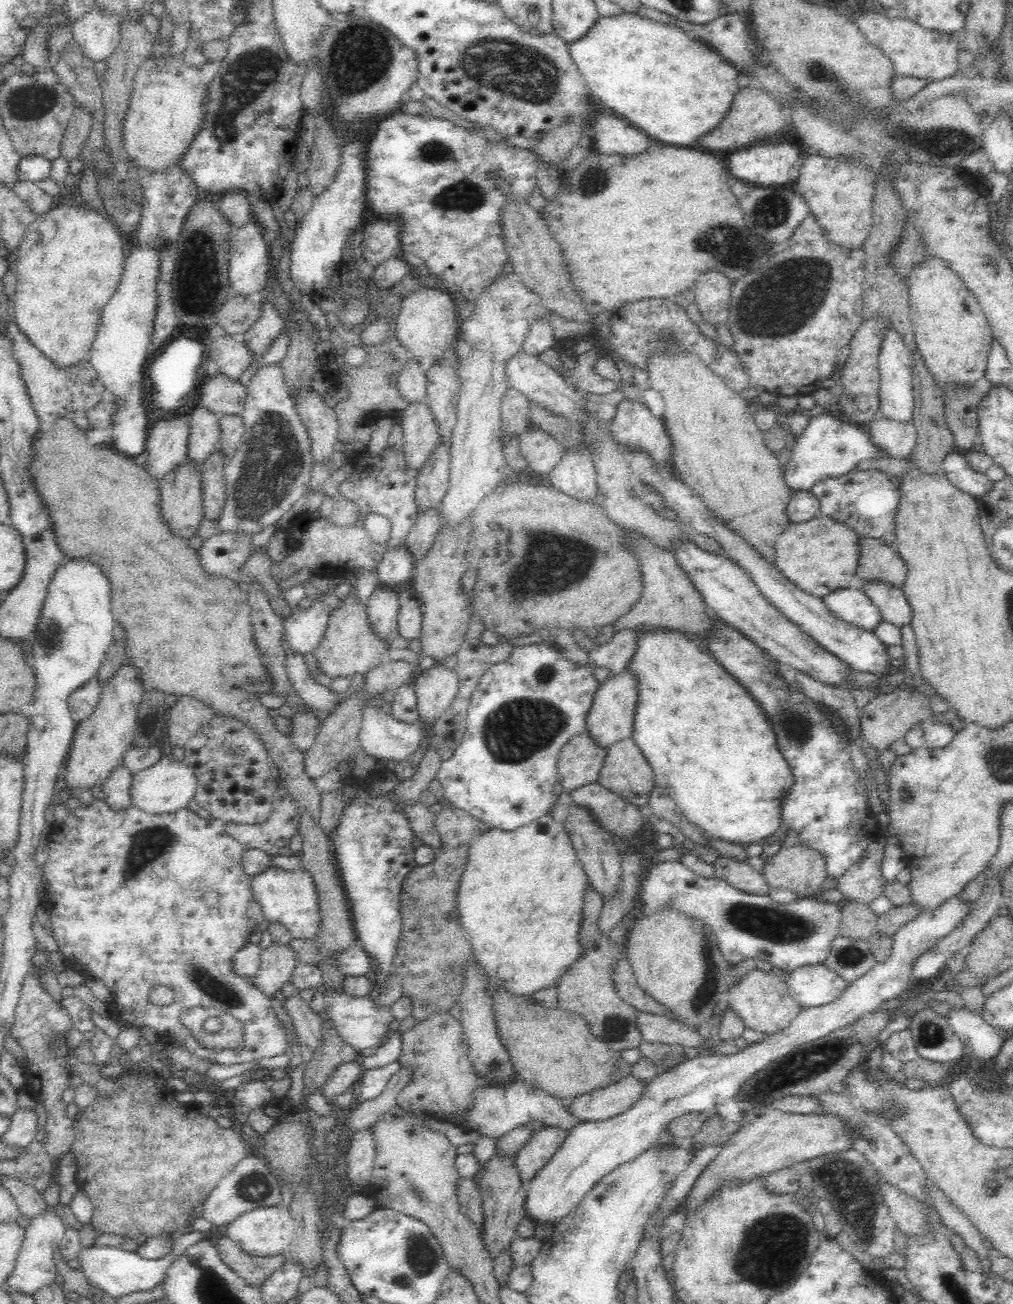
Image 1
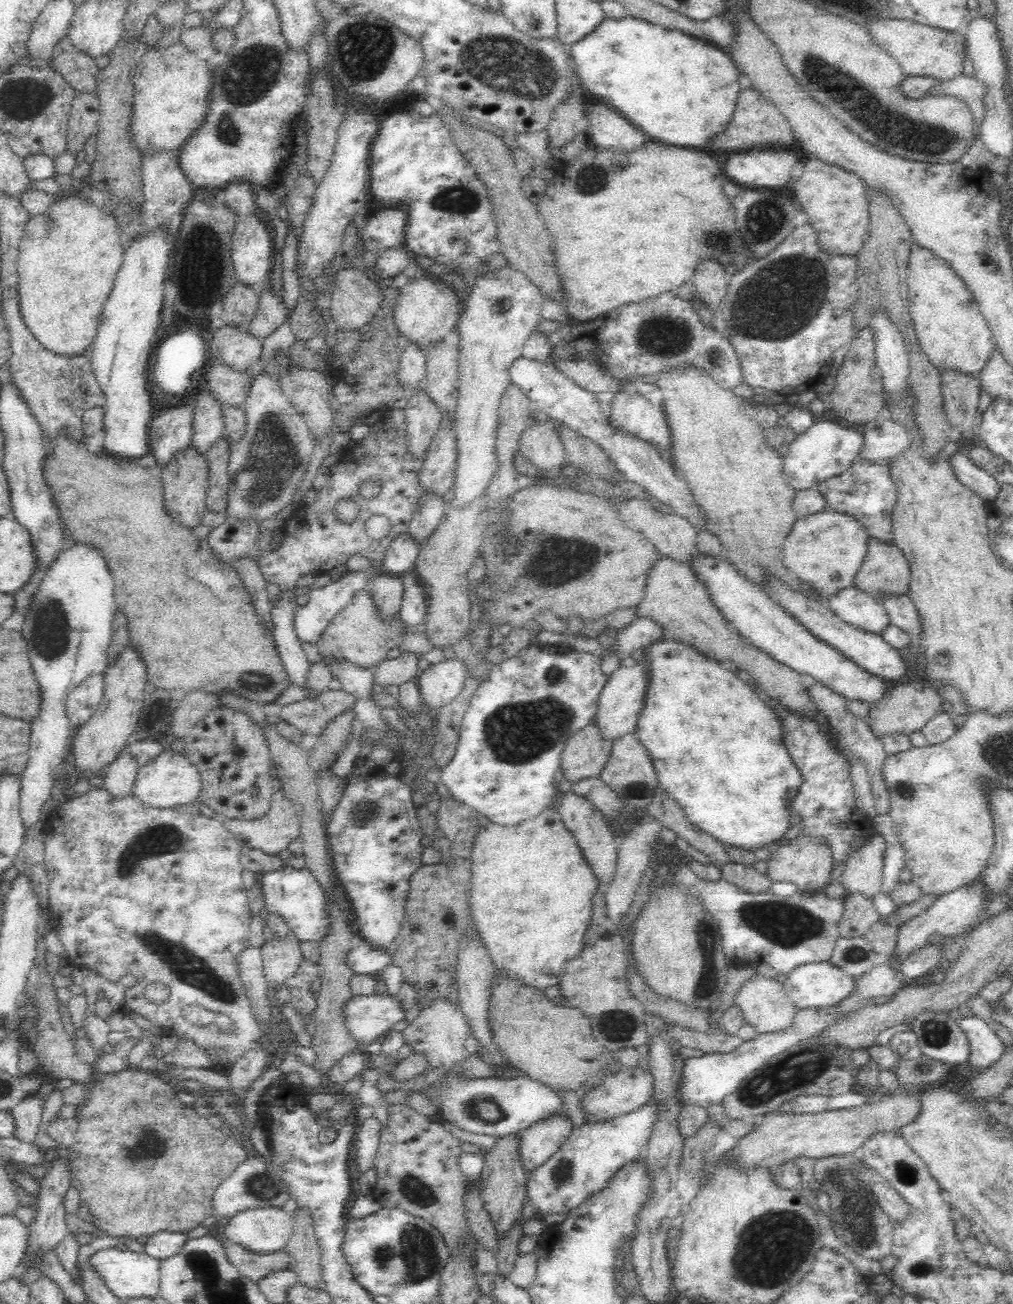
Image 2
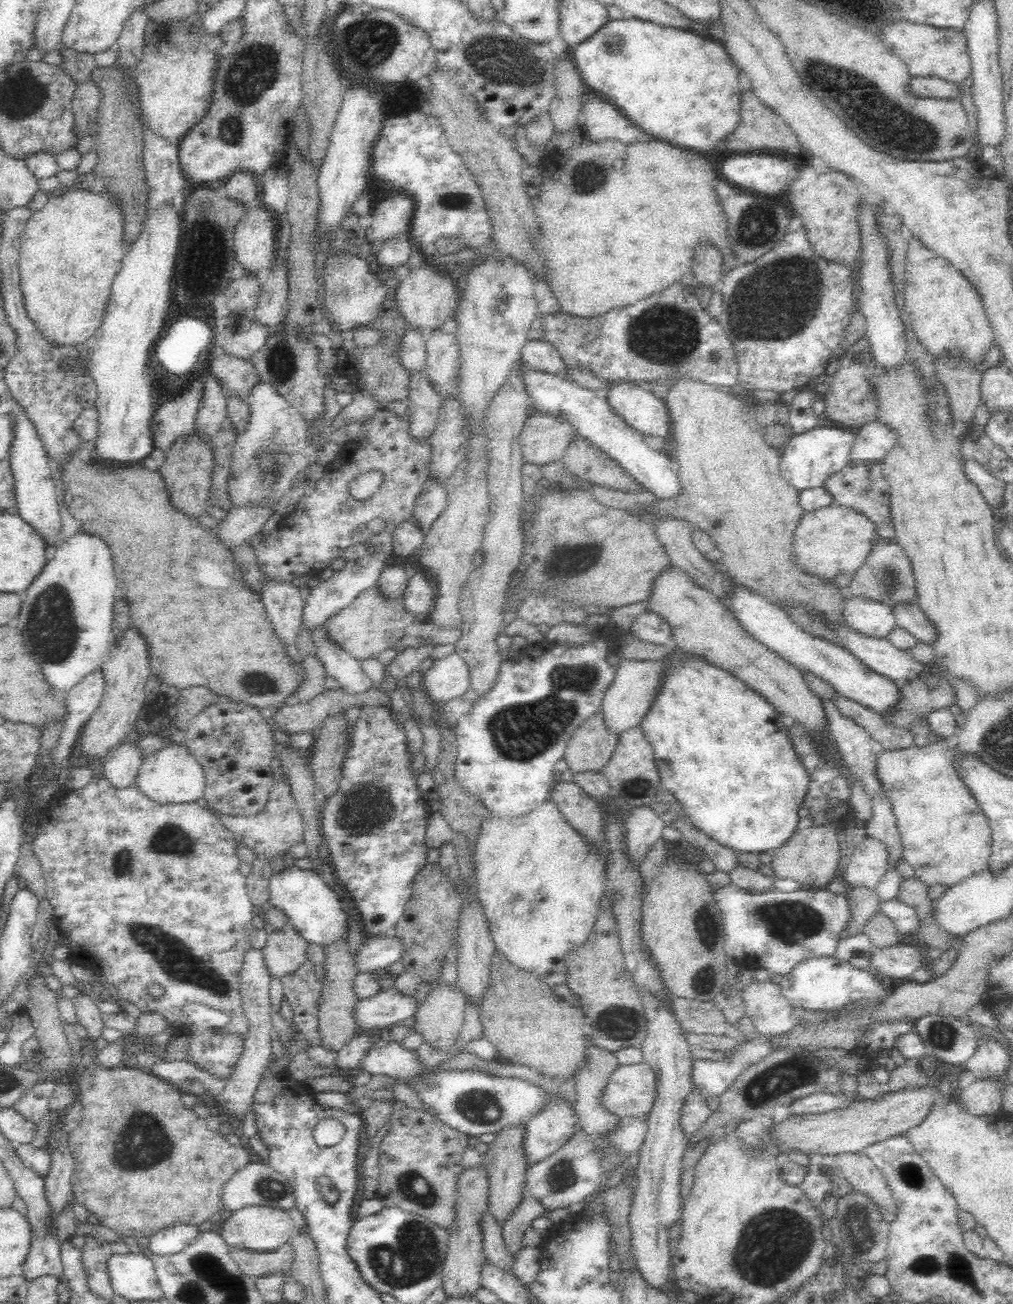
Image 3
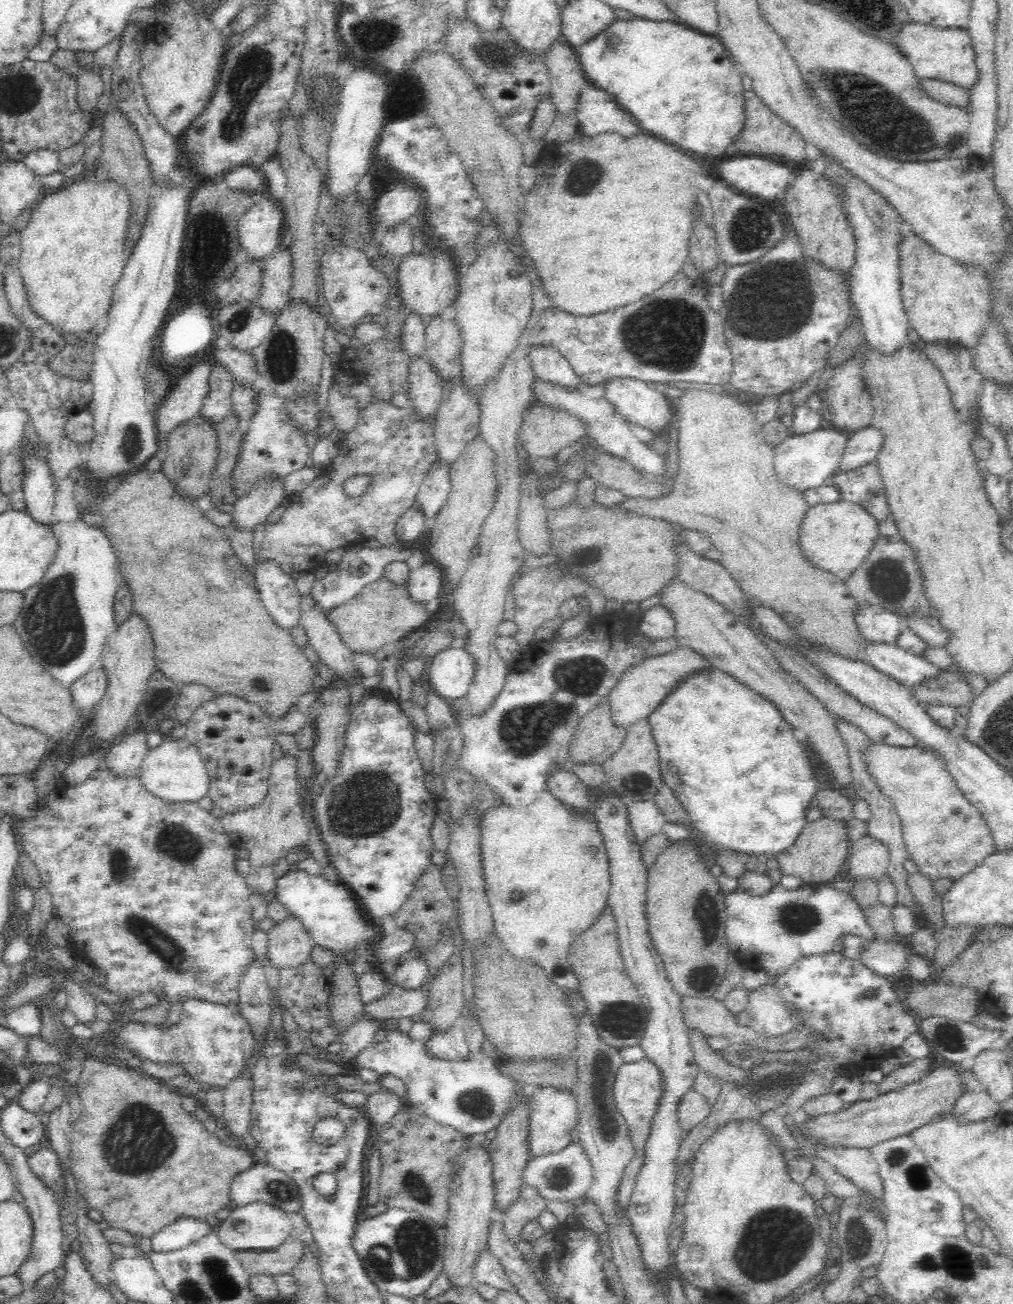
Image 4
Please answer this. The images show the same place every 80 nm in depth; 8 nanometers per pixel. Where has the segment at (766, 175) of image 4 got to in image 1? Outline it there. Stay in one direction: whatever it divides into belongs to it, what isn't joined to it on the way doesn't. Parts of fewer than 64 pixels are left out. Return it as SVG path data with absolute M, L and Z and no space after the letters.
M764 142L738 150L726 158L727 172L740 182L760 187L782 186L790 179L790 170L798 160L798 148L784 142Z

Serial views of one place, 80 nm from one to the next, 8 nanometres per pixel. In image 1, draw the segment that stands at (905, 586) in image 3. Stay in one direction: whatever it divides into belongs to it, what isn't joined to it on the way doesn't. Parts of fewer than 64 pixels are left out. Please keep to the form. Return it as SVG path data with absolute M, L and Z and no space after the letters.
M864 536L860 538L860 545L862 545L862 554L860 554L858 568L856 568L856 585L868 584L868 582L883 582L885 585L902 589L904 580L908 576L908 565L906 565L895 546L887 545L880 539Z

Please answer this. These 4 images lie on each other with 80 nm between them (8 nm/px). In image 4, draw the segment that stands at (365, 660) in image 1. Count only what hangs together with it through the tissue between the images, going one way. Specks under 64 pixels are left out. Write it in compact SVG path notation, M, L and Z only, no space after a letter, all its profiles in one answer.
M384 574L363 586L357 595L346 602L327 610L327 615L336 625L344 645L348 646L351 652L370 654L393 646L417 629L424 629L435 614L428 610L426 601L412 599L407 581L394 583Z

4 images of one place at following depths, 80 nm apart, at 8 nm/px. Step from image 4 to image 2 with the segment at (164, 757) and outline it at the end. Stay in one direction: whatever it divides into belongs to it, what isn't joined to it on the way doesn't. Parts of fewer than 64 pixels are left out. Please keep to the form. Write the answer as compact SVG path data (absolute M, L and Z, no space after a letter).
M162 749L160 754L152 757L143 765L139 765L139 770L133 784L132 793L140 801L144 801L148 806L155 807L175 807L198 801L202 790L202 777L198 767L190 761L190 757L185 751Z

